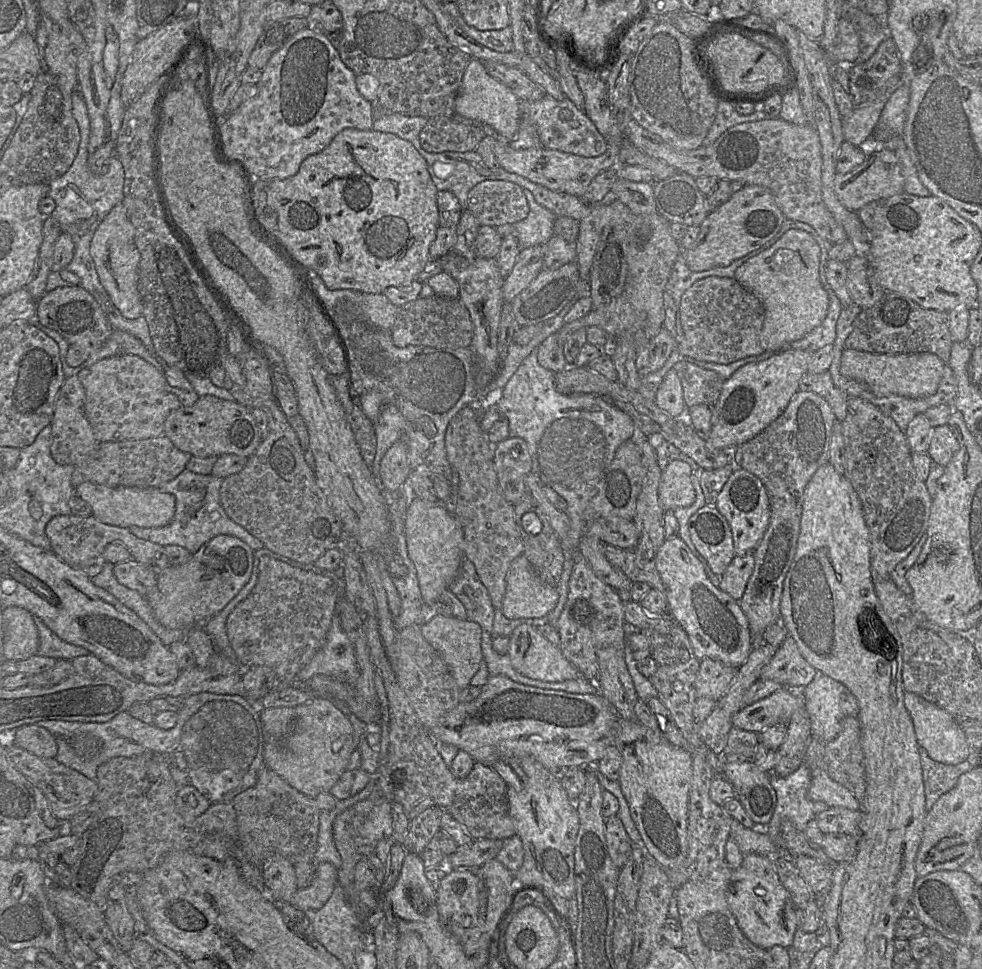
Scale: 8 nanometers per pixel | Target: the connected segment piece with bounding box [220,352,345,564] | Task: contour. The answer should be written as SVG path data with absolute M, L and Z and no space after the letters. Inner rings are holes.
M229 352L223 355L223 368L225 369L225 389L231 392L236 402L250 410L262 409L268 418L268 431L267 436L261 440L255 452L248 458L244 468L223 479L220 486L222 508L229 518L259 539L264 548L303 564L314 564L327 550L340 546L340 541L345 538L342 522L329 506L322 489L317 484L314 470L305 460L297 434L275 399L259 399L249 393L242 366L239 360Z

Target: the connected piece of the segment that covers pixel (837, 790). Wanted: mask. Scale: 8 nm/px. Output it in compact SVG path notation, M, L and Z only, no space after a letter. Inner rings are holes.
M825 769L811 770L808 796L813 801L822 801L828 807L840 806L850 810L860 810L856 797L843 785L832 780Z

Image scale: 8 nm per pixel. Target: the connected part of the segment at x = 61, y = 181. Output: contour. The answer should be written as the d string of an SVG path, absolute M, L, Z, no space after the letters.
M78 87L72 93L72 112L80 131L77 155L68 171L48 184L48 196L56 203L51 217L58 222L61 231L69 233L74 241L74 256L66 269L77 275L80 279L79 285L96 299L113 330L131 334L149 349L152 348L152 341L146 319L143 316L136 319L127 319L121 315L102 286L90 254L91 241L98 226L108 213L123 201L124 169L117 156L112 156L106 160L100 174L94 174L90 171L87 163L90 119L86 102Z

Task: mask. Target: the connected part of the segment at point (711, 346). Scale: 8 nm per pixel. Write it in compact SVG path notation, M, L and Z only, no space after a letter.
M707 277L695 282L682 295L679 320L683 338L677 348L685 358L730 364L765 351L760 345L764 307L753 293L734 278Z

